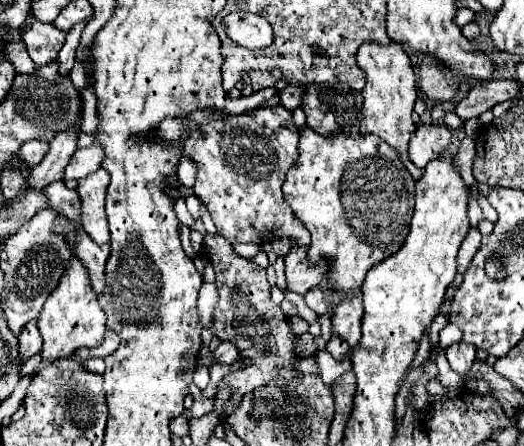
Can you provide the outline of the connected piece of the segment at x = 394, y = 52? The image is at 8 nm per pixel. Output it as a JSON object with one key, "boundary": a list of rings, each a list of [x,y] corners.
{"boundary":[[[365,43],[357,51],[357,65],[365,71],[367,83],[361,91],[363,95],[363,109],[361,109],[361,135],[373,133],[381,141],[385,141],[389,147],[393,147],[411,177],[417,181],[423,175],[423,169],[415,167],[411,159],[407,157],[407,141],[411,133],[415,131],[415,123],[411,119],[413,105],[417,101],[417,77],[411,67],[411,59],[405,53],[405,49],[397,43],[391,43],[387,47],[375,45],[375,43]]]}

